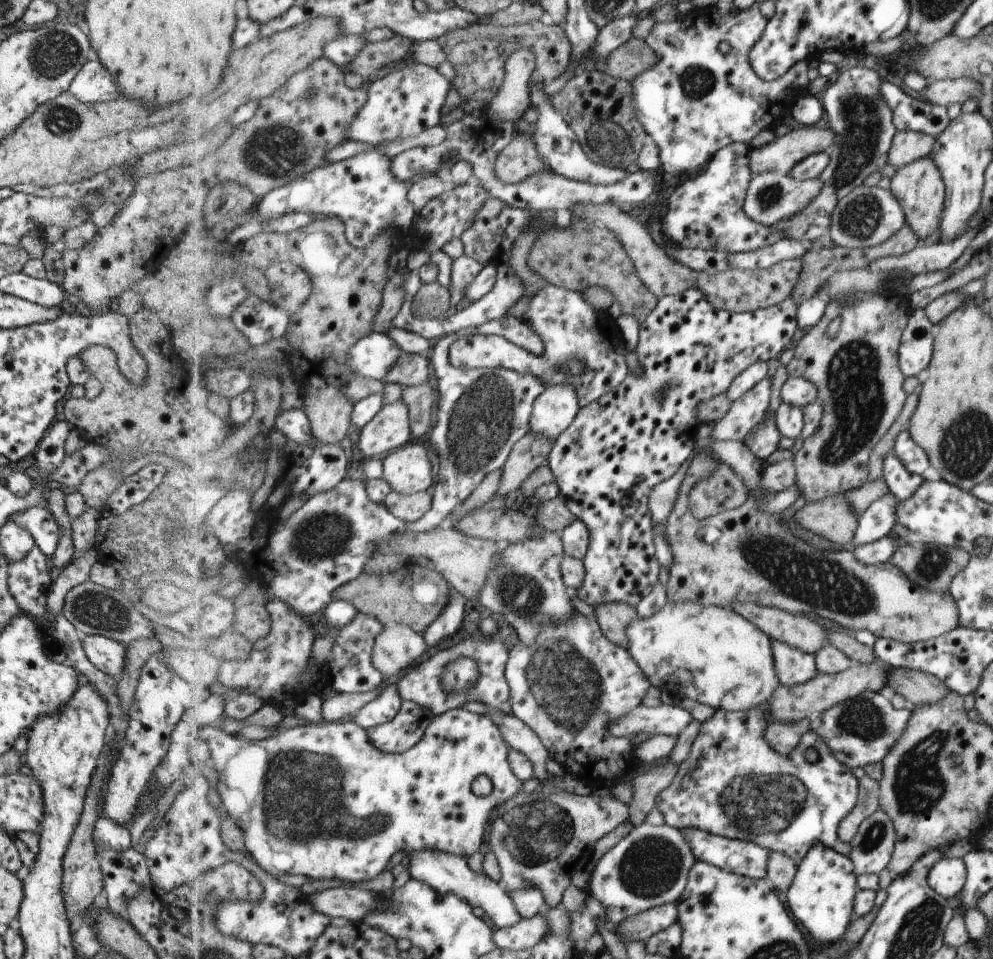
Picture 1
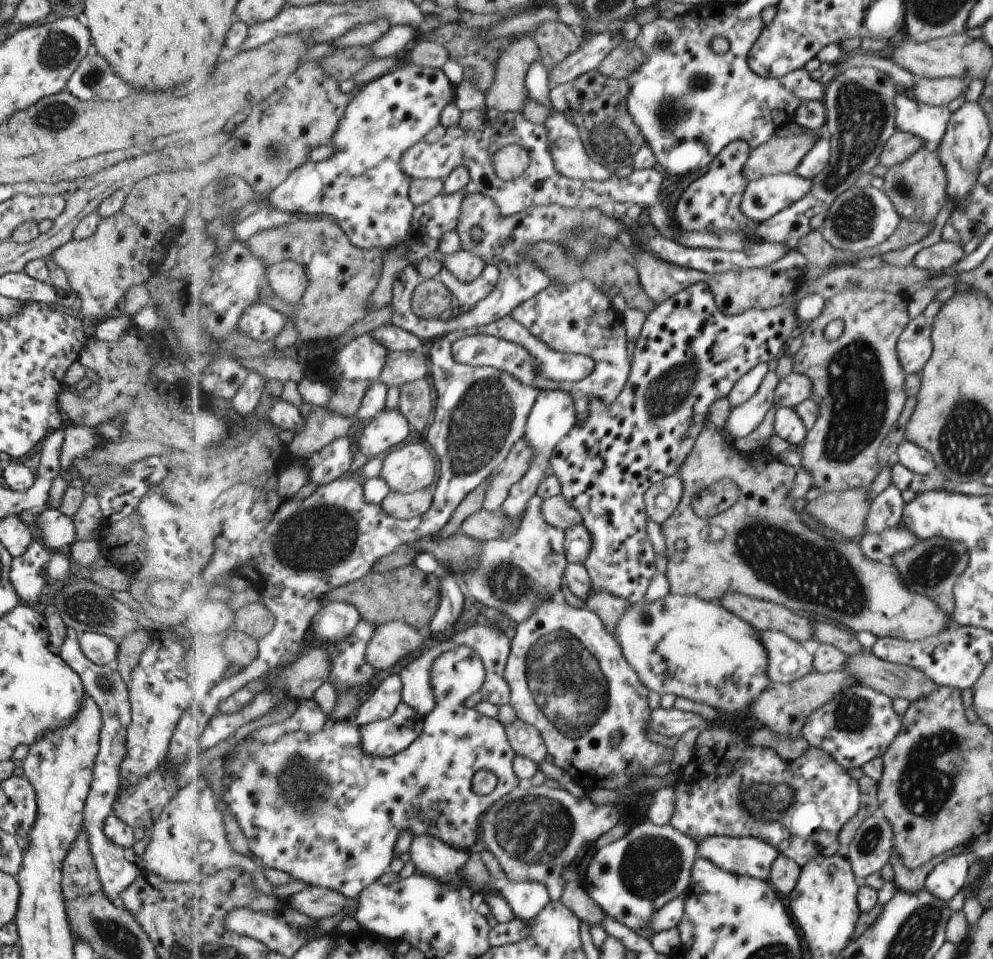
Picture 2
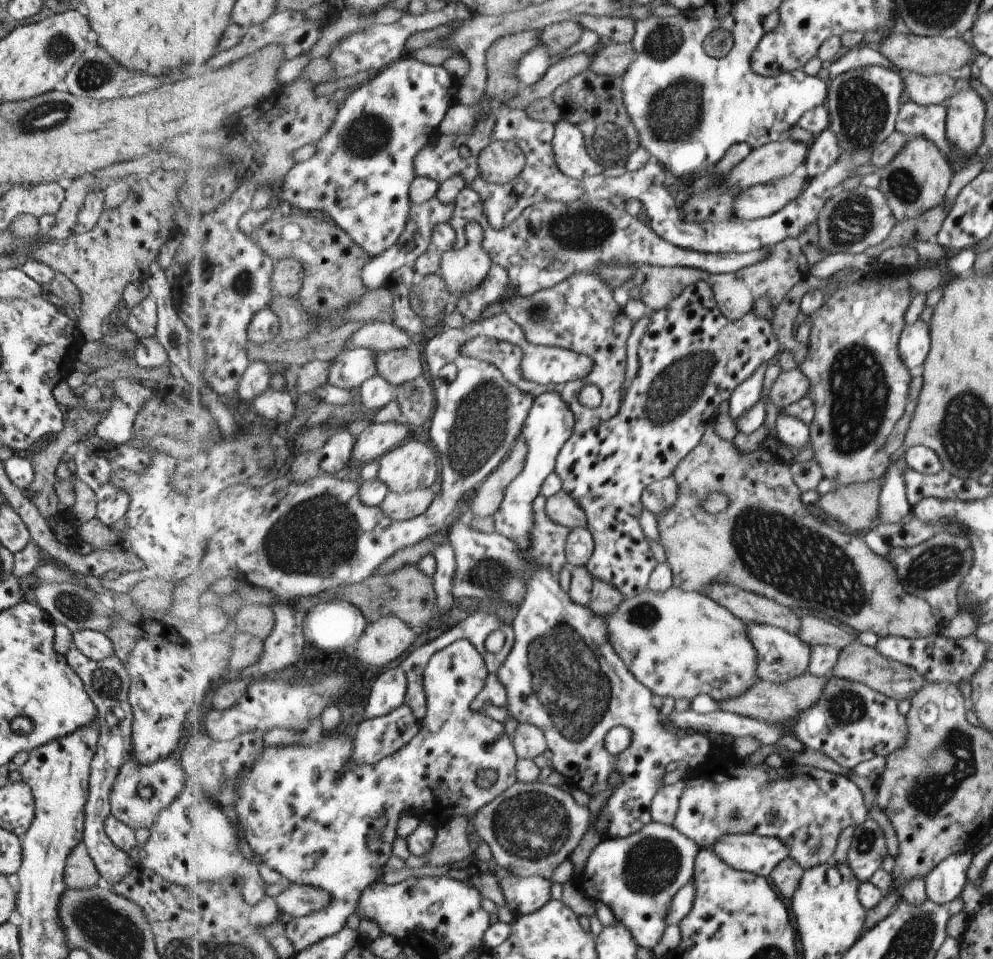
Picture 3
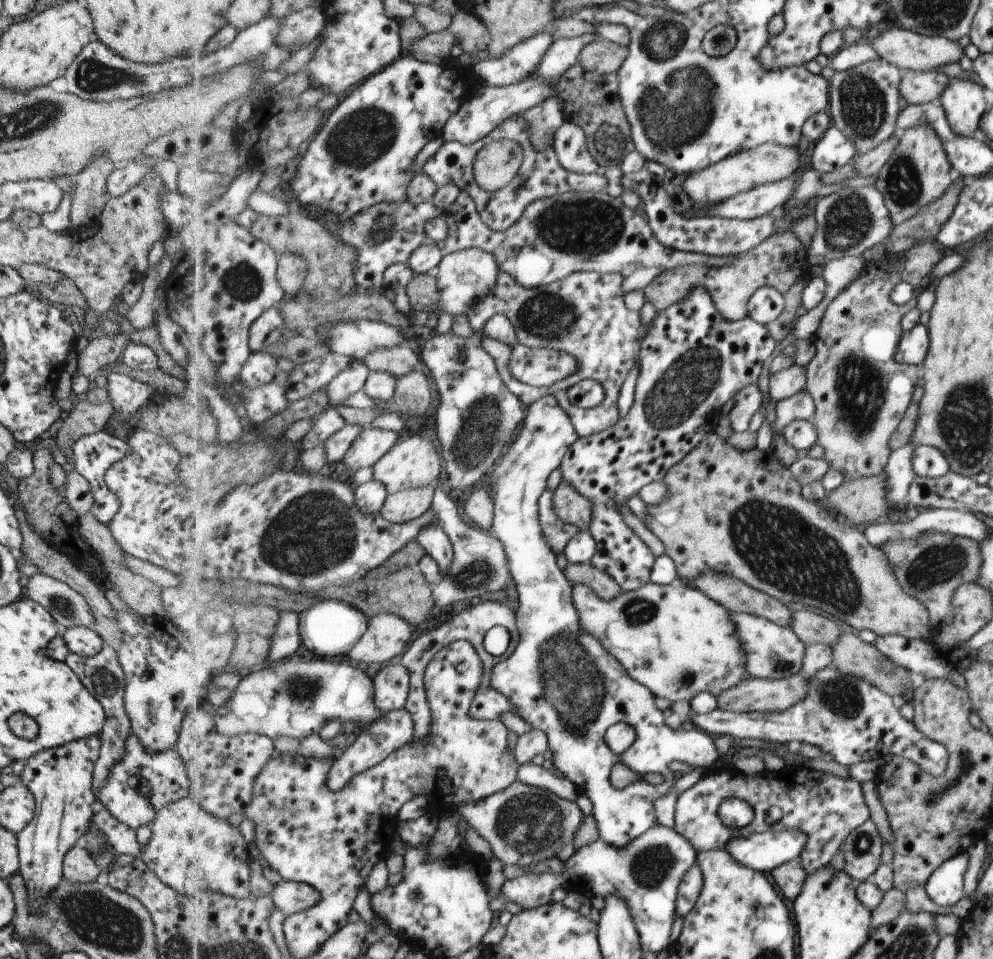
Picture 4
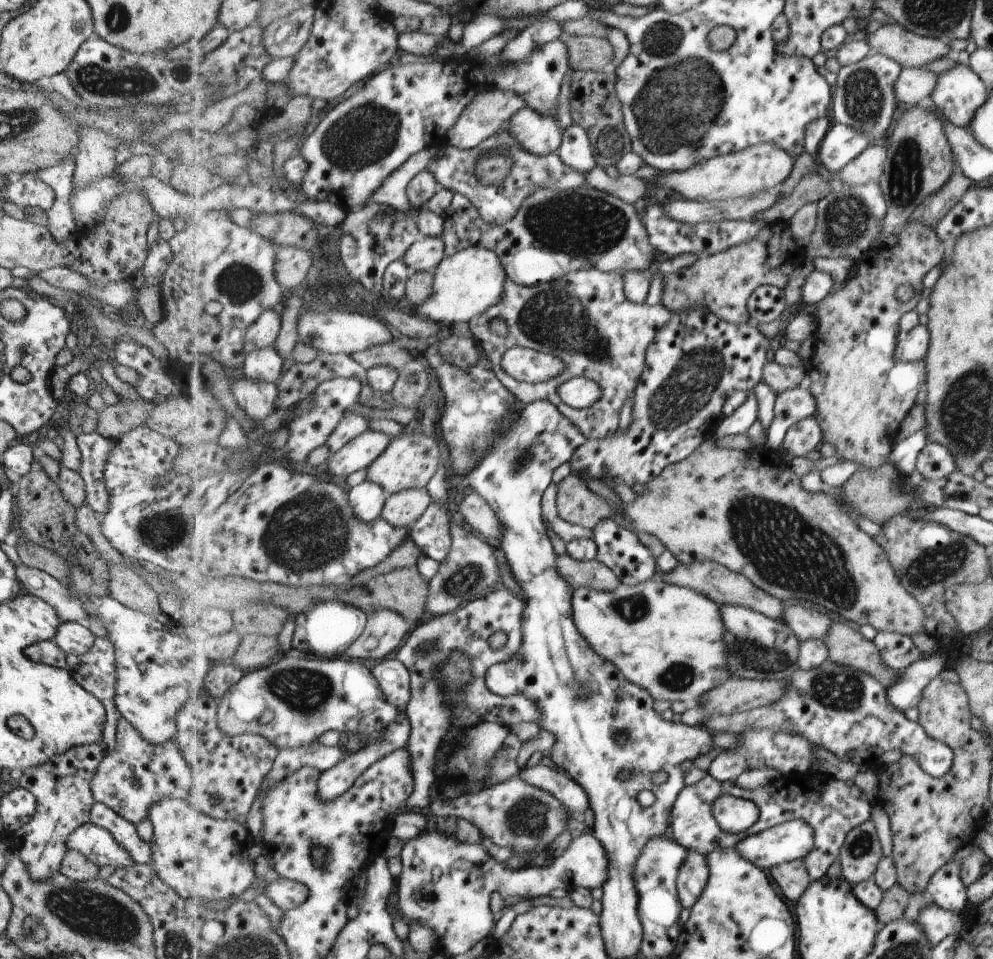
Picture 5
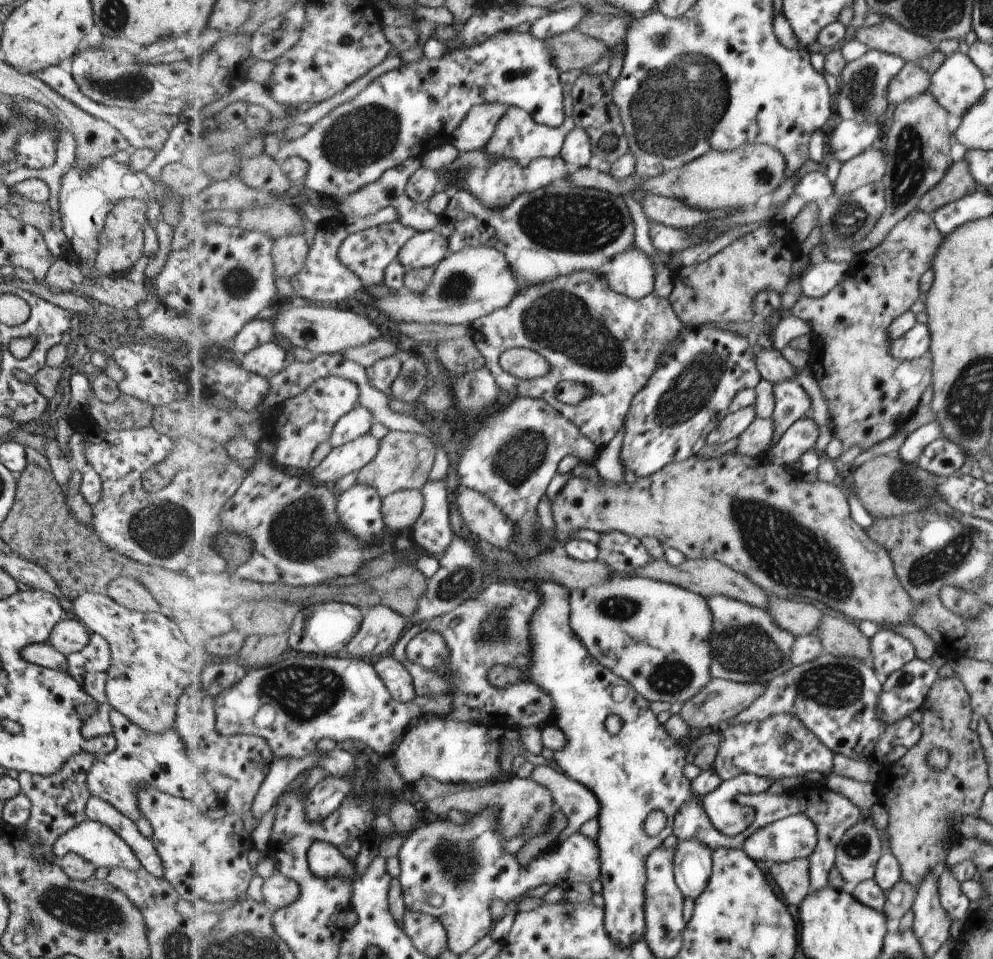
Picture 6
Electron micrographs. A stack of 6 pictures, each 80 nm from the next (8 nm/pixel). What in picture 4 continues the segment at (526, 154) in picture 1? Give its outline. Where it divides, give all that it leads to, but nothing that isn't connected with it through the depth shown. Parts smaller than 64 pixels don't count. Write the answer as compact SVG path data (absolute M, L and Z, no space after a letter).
M501 139L486 144L474 161L474 176L485 190L506 187L524 163L524 151L517 142Z

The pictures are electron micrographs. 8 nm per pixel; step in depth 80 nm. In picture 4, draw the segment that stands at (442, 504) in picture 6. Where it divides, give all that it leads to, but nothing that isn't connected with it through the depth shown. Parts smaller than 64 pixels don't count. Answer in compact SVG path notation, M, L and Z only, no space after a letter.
M436 518L433 525L420 532L417 541L425 547L427 553L435 558L440 566L441 574L445 575L453 564L454 548L439 518Z

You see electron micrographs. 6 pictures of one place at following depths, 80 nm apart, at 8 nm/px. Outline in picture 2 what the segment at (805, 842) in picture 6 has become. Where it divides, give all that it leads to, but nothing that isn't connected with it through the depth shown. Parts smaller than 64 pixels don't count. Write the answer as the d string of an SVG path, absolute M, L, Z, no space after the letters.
M726 835L705 838L699 856L718 863L723 870L770 881L773 864L781 856L777 846L754 837Z

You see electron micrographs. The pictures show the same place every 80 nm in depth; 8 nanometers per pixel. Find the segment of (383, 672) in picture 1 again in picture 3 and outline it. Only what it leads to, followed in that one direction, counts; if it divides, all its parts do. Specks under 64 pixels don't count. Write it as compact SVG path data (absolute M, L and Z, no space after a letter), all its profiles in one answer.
M394 615L369 624L353 654L357 660L373 666L391 664L415 644L415 630Z

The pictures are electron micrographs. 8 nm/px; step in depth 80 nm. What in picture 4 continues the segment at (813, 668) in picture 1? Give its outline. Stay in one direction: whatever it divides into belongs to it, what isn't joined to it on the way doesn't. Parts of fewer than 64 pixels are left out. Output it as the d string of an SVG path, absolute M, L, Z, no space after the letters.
M731 613L738 628L737 634L748 654L749 676L762 679L784 679L802 672L807 644L789 627L779 626L763 617L749 613Z

